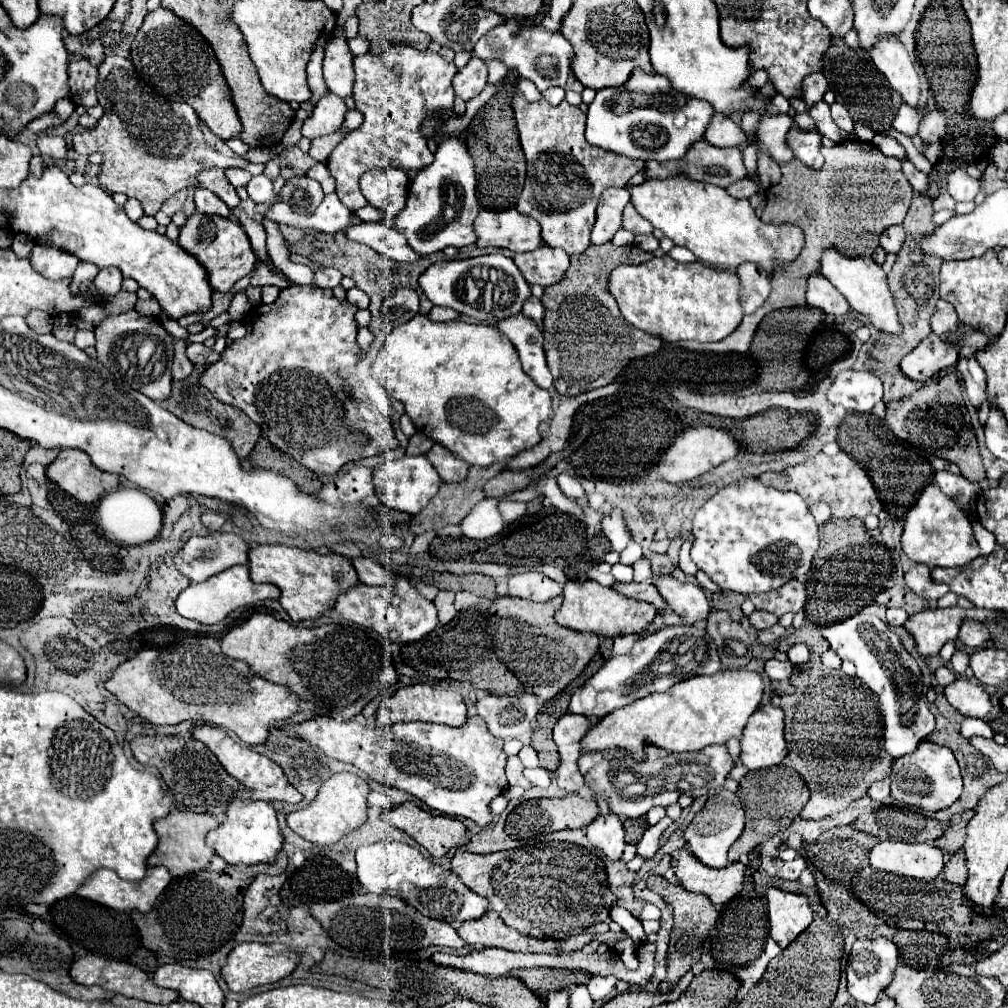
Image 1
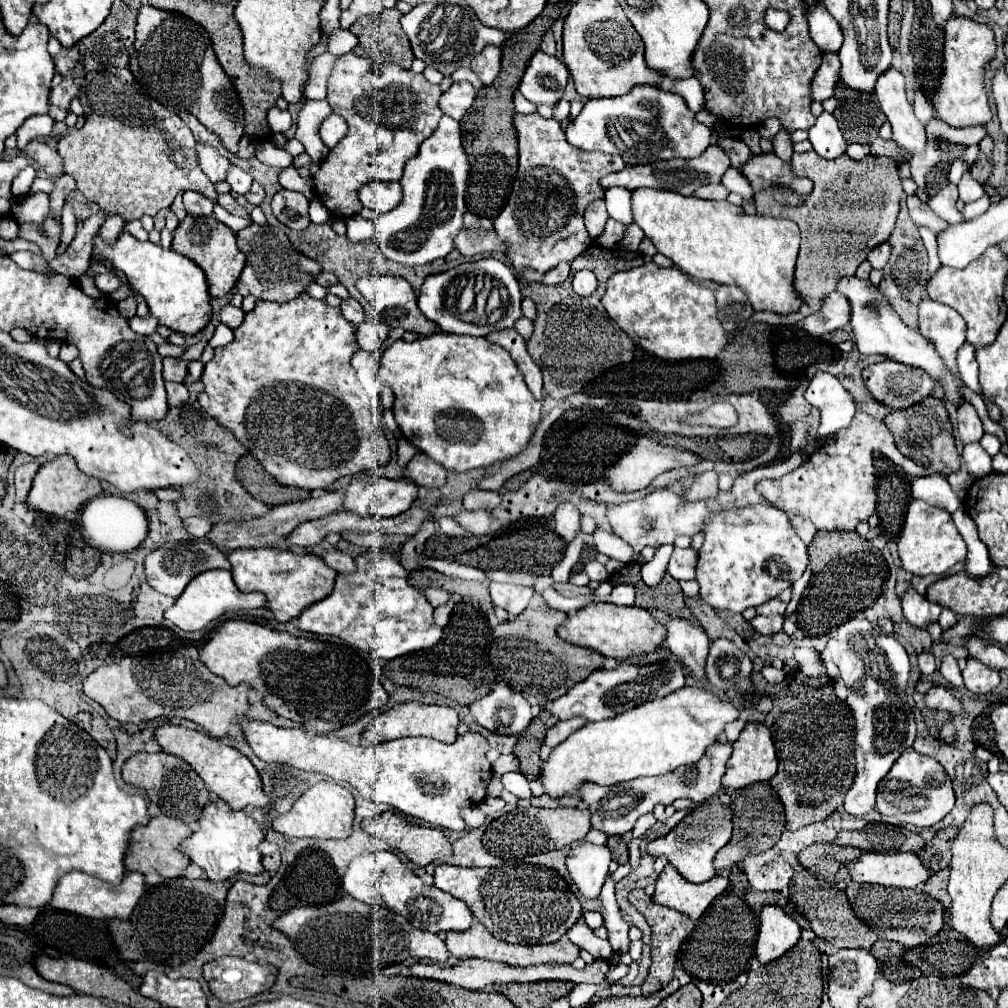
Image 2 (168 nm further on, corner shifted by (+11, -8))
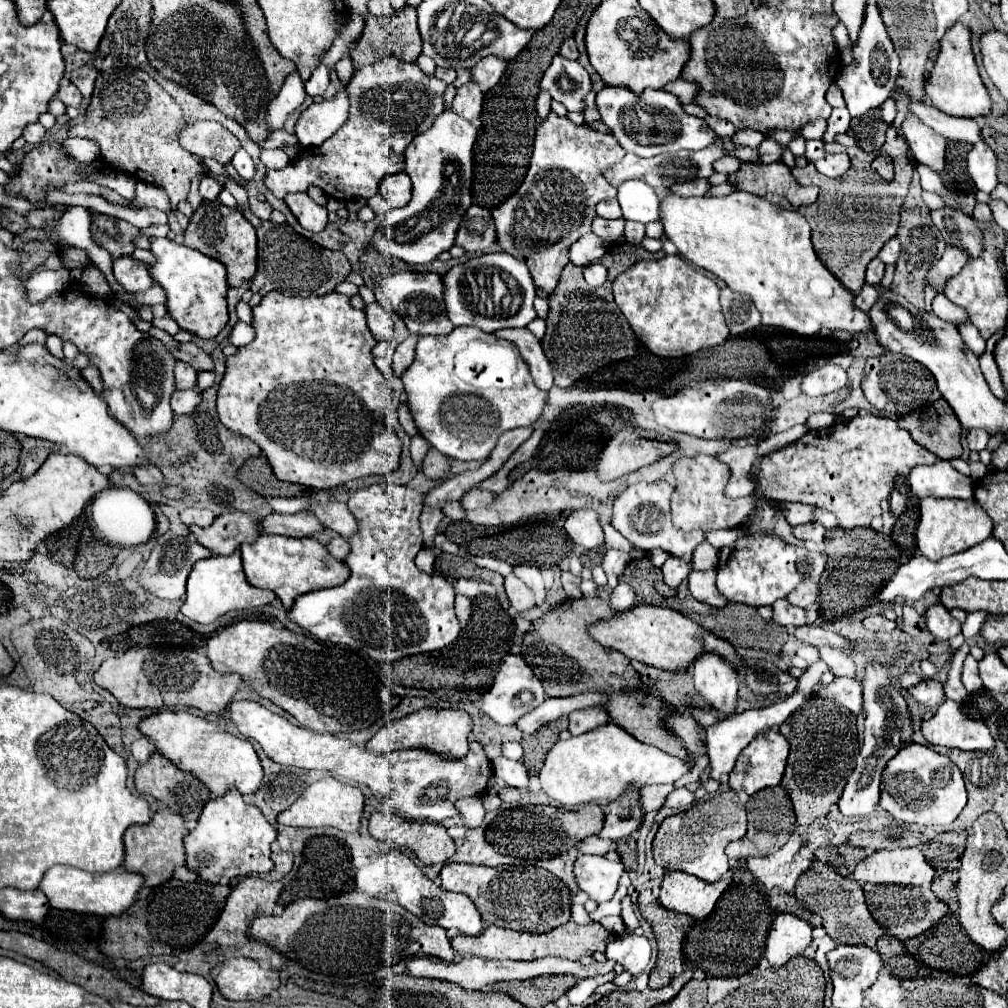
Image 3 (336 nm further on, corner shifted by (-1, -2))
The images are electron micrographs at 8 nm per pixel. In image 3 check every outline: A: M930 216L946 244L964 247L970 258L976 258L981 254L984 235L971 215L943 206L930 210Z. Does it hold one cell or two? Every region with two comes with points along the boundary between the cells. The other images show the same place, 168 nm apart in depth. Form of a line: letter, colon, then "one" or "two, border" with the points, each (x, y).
A: one

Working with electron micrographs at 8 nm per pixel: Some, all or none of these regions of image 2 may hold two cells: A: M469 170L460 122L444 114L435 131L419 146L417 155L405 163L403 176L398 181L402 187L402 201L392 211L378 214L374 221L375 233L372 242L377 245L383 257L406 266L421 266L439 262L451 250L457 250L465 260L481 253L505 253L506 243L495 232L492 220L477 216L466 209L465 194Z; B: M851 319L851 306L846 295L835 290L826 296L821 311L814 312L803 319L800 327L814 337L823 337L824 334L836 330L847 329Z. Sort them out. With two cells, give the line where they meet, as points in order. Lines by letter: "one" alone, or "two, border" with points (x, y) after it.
A: two, border (468, 210), (462, 215), (462, 226), (453, 240), (454, 249)
B: one

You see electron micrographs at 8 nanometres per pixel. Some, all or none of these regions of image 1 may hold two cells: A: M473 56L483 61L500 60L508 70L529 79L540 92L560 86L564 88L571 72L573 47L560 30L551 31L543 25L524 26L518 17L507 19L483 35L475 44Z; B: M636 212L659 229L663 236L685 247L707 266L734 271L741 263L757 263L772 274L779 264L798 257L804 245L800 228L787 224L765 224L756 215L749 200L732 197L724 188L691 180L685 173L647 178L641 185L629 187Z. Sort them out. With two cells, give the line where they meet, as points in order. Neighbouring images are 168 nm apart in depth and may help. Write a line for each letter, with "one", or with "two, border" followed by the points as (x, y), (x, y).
A: one
B: one

